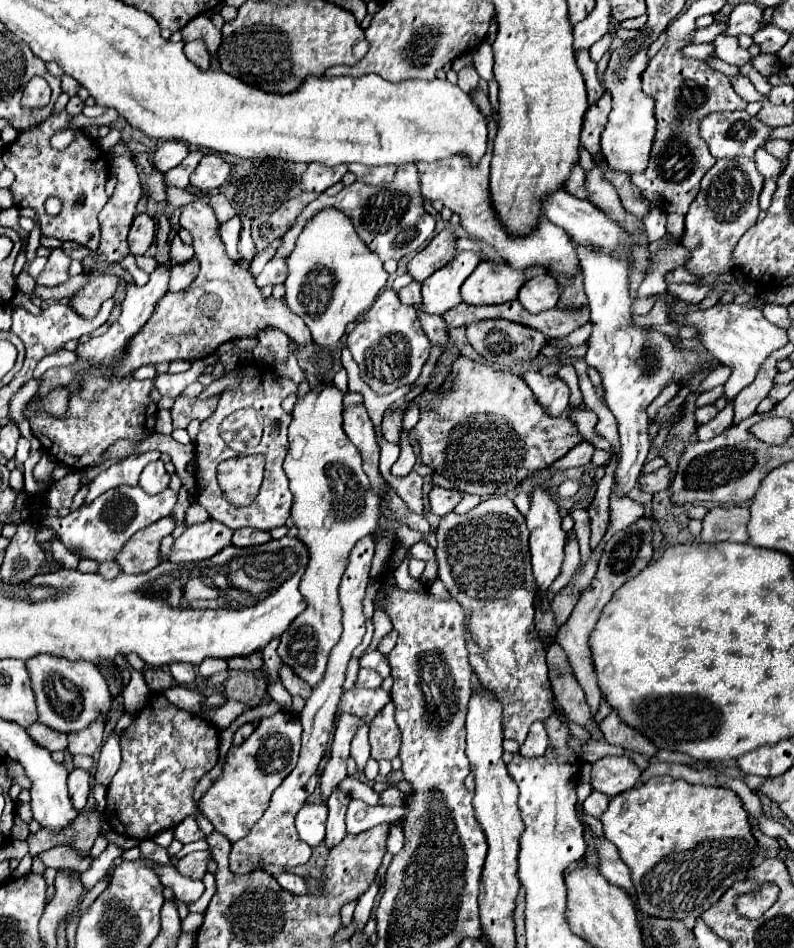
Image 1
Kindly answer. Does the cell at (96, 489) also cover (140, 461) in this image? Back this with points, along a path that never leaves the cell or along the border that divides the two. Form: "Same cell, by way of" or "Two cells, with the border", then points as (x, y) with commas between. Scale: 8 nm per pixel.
Same cell, by way of (126, 472)

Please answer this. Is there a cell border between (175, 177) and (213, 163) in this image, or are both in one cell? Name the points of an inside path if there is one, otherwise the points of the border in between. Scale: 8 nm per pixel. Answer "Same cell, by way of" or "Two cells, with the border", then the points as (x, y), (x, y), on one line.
Two cells, with the border (190, 185), (190, 176), (192, 175), (192, 172), (196, 170), (198, 164), (204, 159), (205, 156)

